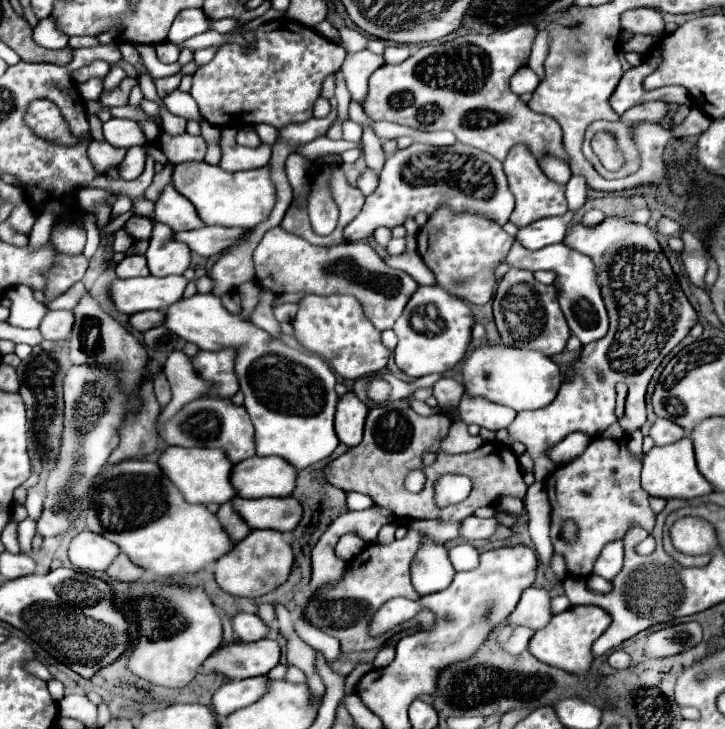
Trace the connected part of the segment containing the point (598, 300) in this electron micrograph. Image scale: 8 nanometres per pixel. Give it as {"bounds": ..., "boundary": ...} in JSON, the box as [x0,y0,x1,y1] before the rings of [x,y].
{"bounds":[502,242,608,344],"boundary":[[[514,242],[514,246],[510,248],[510,252],[502,260],[502,264],[510,264],[512,268],[524,268],[530,272],[536,272],[536,270],[556,272],[558,276],[556,276],[554,286],[558,290],[558,302],[560,302],[560,308],[568,320],[570,330],[580,338],[582,344],[590,344],[590,342],[606,336],[608,316],[606,316],[606,308],[604,308],[602,296],[600,296],[600,288],[594,278],[594,264],[588,256],[584,256],[576,250],[570,250],[562,242],[552,244],[552,246],[544,246],[540,250],[528,250],[520,242]]]}

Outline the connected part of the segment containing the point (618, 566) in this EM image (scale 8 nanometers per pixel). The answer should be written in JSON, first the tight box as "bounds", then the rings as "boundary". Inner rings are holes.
{"bounds":[592,540,624,580],"boundary":[[[616,540],[604,548],[604,552],[594,564],[592,574],[604,577],[606,580],[614,580],[614,576],[622,570],[622,564],[624,564],[622,540]]]}

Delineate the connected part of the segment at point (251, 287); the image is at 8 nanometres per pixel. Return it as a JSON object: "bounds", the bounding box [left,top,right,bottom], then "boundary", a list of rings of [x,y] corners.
{"bounds":[238,280,260,319],"boundary":[[[252,280],[242,284],[238,288],[241,298],[242,312],[239,314],[242,318],[250,319],[250,316],[258,304],[260,289],[258,284]]]}

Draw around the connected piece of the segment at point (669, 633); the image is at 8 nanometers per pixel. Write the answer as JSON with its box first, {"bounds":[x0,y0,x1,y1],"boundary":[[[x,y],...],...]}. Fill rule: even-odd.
{"bounds":[644,622,702,658],"boundary":[[[684,622],[648,634],[644,644],[646,658],[664,658],[684,652],[702,642],[702,626],[698,622]]]}

